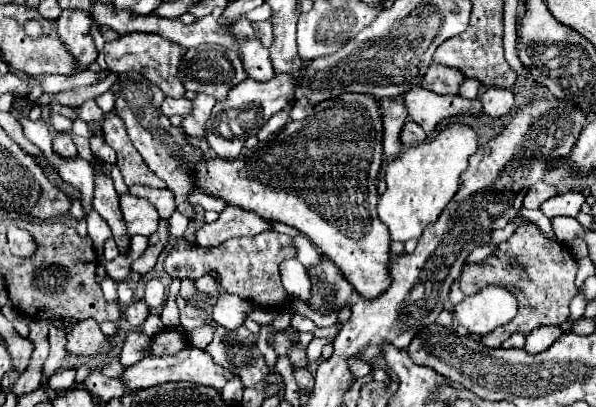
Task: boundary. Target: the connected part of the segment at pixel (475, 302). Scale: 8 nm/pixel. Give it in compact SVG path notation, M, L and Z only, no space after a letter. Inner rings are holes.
M487 286L475 296L463 298L463 302L455 306L455 316L471 334L485 334L513 320L517 308L519 302L507 288Z

